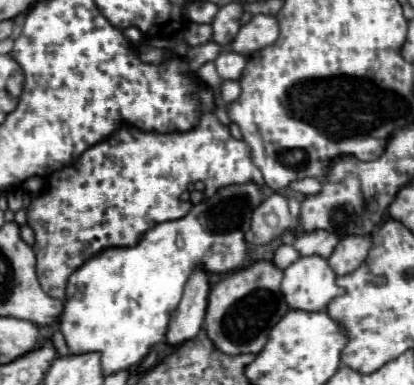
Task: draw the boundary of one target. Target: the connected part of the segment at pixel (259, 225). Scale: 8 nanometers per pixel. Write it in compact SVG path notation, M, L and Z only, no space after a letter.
M279 193L265 197L251 215L251 227L245 233L245 241L251 245L265 245L275 237L291 229L293 217L287 207L287 199Z

